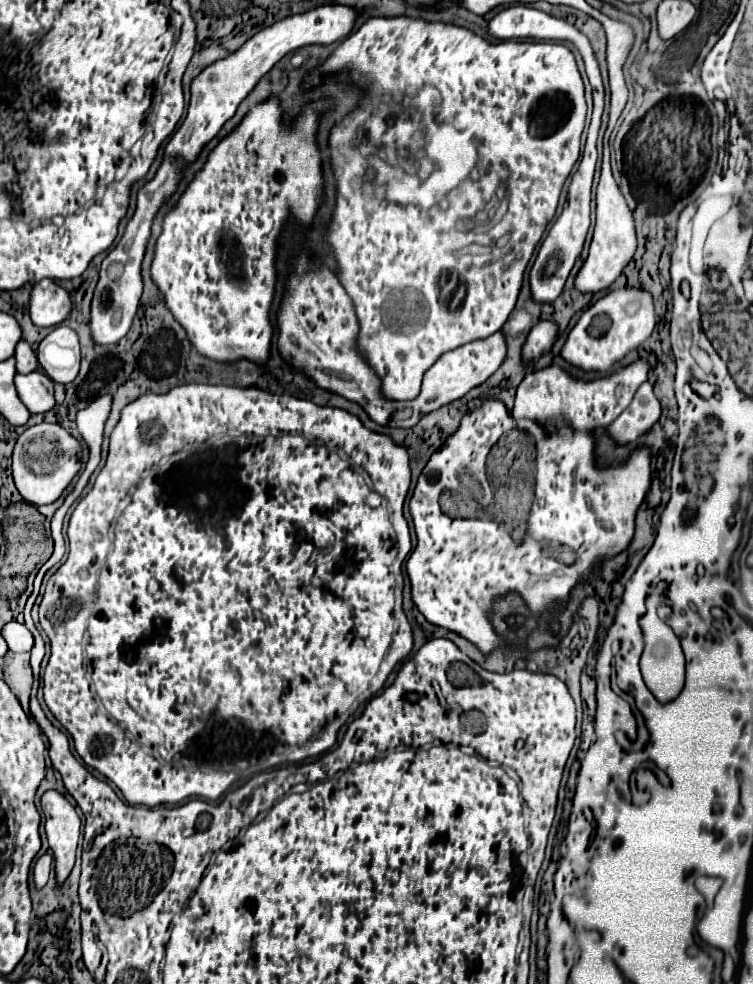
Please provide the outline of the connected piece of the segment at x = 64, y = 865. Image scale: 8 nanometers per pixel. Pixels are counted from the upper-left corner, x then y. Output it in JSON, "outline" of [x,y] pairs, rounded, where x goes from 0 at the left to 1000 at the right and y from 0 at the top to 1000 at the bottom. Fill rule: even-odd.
{"outline":[[[62,804],[54,812],[54,820],[60,826],[62,855],[73,875],[73,893],[76,901],[81,901],[100,879],[100,865],[108,849],[108,832],[100,820],[76,804]]]}

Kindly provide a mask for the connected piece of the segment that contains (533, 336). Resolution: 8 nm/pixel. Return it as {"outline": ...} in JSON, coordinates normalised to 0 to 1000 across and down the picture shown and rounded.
{"outline":[[[718,326],[708,332],[708,338],[703,338],[697,351],[695,351],[695,367],[708,367],[726,359],[740,345],[740,330],[732,326]]]}

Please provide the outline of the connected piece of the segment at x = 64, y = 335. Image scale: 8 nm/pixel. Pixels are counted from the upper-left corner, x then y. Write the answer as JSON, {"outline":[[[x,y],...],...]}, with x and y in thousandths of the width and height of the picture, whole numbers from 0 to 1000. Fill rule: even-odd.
{"outline":[[[78,330],[73,332],[49,355],[52,371],[76,389],[94,389],[108,373],[105,342],[97,334]]]}

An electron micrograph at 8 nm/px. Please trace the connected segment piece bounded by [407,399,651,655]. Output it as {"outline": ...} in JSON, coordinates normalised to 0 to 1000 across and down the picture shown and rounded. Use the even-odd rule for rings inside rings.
{"outline":[[[644,405],[639,414],[615,422],[610,436],[572,462],[543,509],[554,542],[554,556],[541,570],[546,609],[572,635],[618,647],[641,666],[673,655],[649,631],[655,613],[673,603],[692,605],[708,625],[734,625],[729,637],[740,645],[742,631],[737,625],[753,617],[758,601],[785,588],[785,582],[795,584],[803,570],[838,554],[843,523],[862,495],[862,454],[849,452],[827,468],[793,473],[788,438],[766,438],[753,426],[740,428],[737,438],[726,438],[713,428],[681,426],[668,408]],[[687,432],[700,432],[708,438],[713,456],[710,507],[697,534],[700,540],[692,546],[681,546],[673,534],[649,532],[655,527],[612,527],[604,515],[604,511],[649,513],[655,509],[644,483],[647,462],[665,446],[665,436],[673,438]]]}

